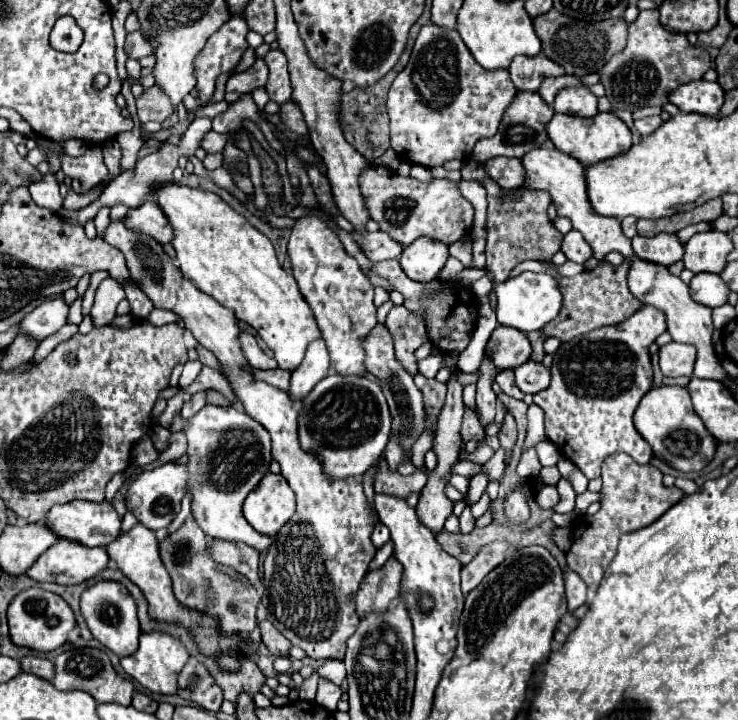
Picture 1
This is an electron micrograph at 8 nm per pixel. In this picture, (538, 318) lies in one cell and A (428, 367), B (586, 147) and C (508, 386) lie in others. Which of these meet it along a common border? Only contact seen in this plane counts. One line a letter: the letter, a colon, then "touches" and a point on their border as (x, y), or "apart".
A: apart
B: apart
C: apart

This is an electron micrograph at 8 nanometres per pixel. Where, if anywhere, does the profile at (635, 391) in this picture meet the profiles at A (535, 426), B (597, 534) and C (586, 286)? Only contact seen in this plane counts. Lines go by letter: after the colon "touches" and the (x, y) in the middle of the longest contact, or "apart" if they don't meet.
A: touches (544, 417)
B: touches (624, 453)
C: touches (602, 326)

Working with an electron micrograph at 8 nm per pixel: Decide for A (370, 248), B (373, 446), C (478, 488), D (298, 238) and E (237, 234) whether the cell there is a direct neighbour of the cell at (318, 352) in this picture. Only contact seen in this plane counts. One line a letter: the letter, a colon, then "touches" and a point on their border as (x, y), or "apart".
A: apart
B: touches (313, 387)
C: apart
D: touches (328, 354)
E: touches (305, 354)

